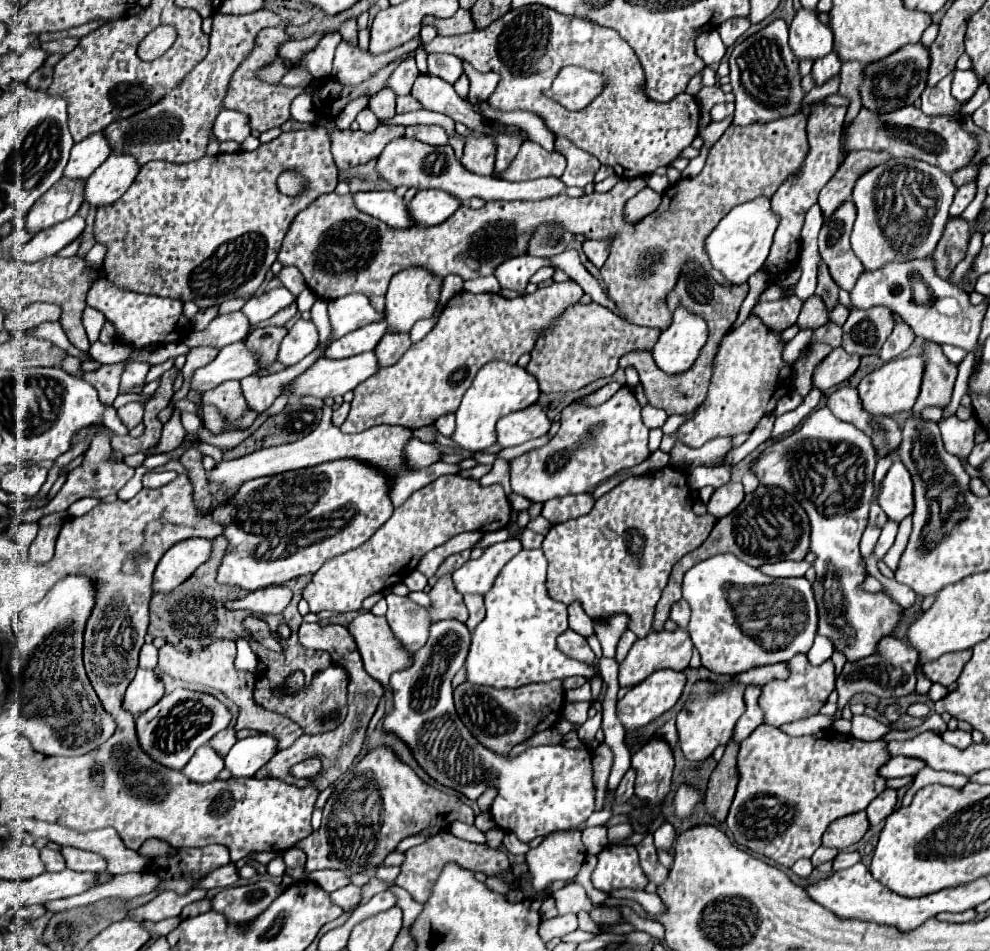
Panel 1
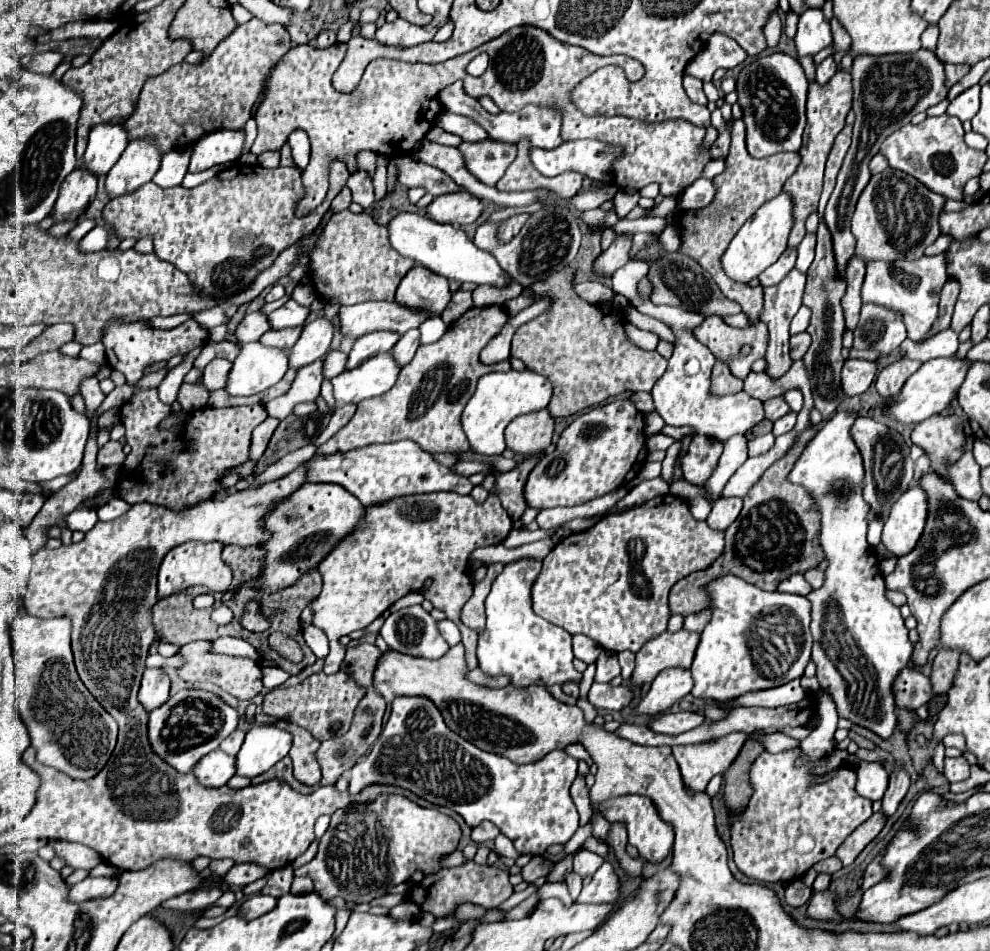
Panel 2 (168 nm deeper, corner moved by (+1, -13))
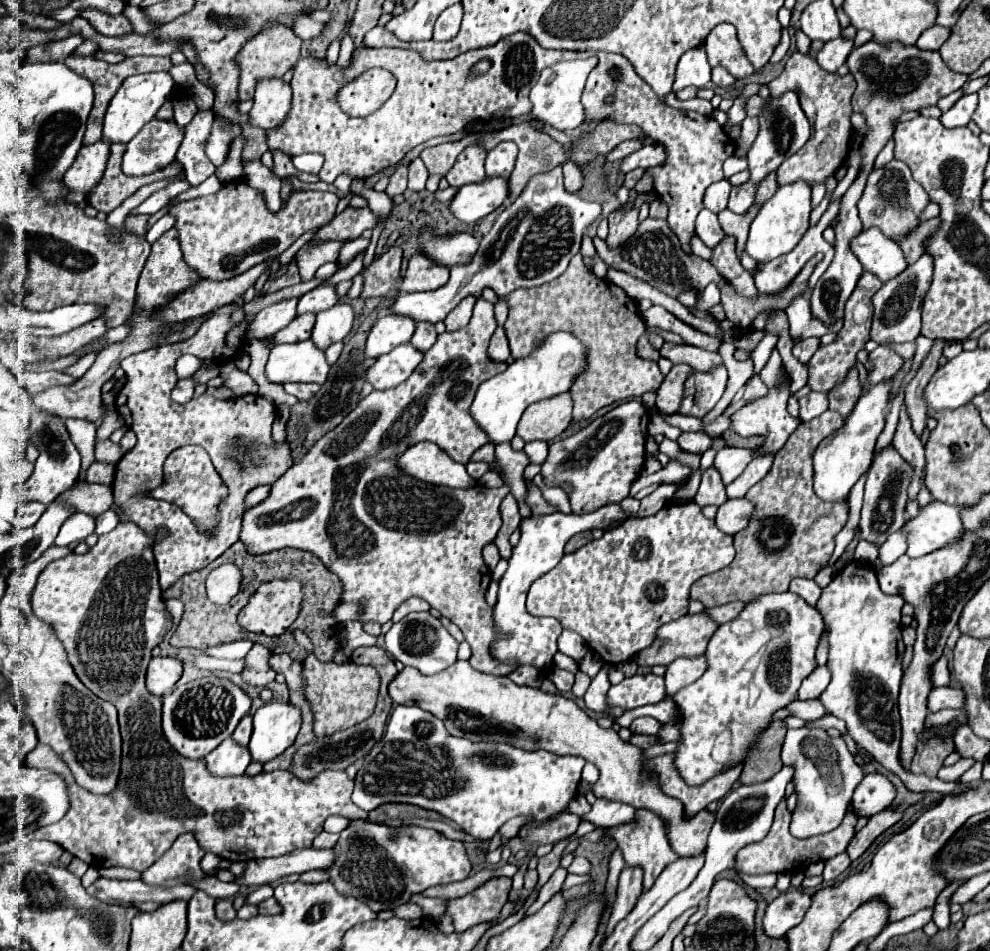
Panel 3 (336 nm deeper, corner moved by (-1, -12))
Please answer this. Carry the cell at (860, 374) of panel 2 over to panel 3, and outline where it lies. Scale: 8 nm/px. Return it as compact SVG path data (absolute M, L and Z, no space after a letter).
M884 345L876 347L868 355L868 361L872 363L872 369L868 371L868 383L870 385L878 385L880 381L890 379L900 369L900 365L904 363L904 359L900 355L896 355L894 351L890 351Z

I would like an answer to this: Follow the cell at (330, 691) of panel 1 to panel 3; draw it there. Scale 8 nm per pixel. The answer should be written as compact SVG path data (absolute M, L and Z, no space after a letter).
M308 655L302 663L302 681L304 681L304 697L314 713L316 737L328 737L340 729L358 725L368 715L372 715L380 685L380 677L374 667L354 665L352 661L346 661L344 665L322 663L314 655Z

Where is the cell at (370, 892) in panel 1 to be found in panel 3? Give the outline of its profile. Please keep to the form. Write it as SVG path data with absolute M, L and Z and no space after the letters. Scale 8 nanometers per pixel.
M492 877L472 893L448 899L446 915L452 917L456 931L466 931L482 921L494 921L502 905L508 901L510 889L512 889L510 877Z

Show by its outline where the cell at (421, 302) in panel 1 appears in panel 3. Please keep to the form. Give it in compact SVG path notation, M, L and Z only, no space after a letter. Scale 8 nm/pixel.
M416 253L406 269L404 281L400 291L404 293L418 293L418 291L434 291L440 285L446 285L448 281L448 269L434 265L434 261L428 261L422 253Z

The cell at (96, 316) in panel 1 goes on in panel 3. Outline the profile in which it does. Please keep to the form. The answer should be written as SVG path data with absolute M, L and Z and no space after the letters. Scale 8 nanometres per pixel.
M90 353L90 355L82 357L78 363L74 363L72 367L68 367L68 369L66 369L66 373L68 373L68 375L72 375L74 379L76 379L76 377L82 377L82 375L90 369L90 365L92 365L92 363L94 363L94 355Z

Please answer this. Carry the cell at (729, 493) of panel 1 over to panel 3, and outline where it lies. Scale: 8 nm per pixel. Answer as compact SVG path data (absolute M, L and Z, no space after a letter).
M728 499L724 505L718 507L716 513L716 527L728 535L738 533L746 527L748 517L752 513L752 503L748 499Z

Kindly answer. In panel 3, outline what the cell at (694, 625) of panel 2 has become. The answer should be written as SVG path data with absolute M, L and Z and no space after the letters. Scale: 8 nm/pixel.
M734 601L734 603L726 603L726 605L720 605L720 607L712 607L712 609L704 609L704 613L712 619L712 621L716 621L718 625L722 625L722 623L728 623L728 621L732 621L740 611L742 611L742 607L744 607L744 603L742 601Z

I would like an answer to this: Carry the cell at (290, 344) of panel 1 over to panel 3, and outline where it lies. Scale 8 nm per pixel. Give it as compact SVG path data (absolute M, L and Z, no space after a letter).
M338 303L332 309L316 315L310 341L314 341L318 349L326 351L332 343L342 341L350 333L352 321L354 321L352 307L348 303Z

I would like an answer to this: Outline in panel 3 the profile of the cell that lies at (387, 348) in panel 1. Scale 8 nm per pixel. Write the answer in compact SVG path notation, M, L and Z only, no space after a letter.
M418 323L416 331L414 331L412 339L410 339L410 345L424 353L424 351L428 351L434 345L436 337L438 337L438 333L436 333L432 323Z

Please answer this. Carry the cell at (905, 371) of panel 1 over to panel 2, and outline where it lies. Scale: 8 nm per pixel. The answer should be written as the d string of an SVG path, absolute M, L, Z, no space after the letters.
M954 356L924 362L922 368L906 380L902 394L898 398L894 398L894 402L890 402L890 406L886 406L888 416L892 416L894 420L900 420L904 424L918 424L918 422L934 416L934 414L944 412L950 406L950 402L954 400L954 396L958 394L970 364L972 362L968 358L960 360L960 358L954 358Z

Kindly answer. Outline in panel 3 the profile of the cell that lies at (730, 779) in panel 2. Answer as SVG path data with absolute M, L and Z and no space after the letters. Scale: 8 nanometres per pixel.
M772 721L768 729L764 729L764 737L760 737L760 745L756 745L756 753L744 761L744 769L740 775L742 785L762 783L776 775L782 769L780 749L786 735L786 727L782 721Z

